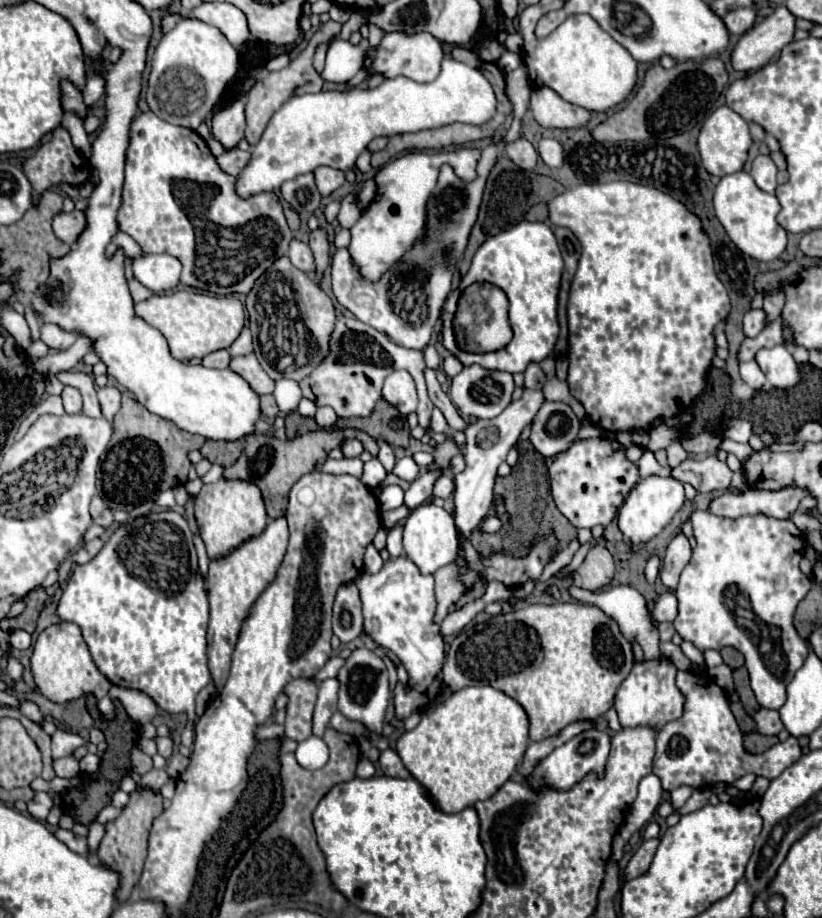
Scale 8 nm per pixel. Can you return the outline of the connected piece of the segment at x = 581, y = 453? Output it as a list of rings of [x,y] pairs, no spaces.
[[[607,437],[581,439],[553,459],[549,467],[551,495],[557,509],[571,521],[573,527],[591,529],[595,525],[609,525],[631,487],[635,487],[637,473],[637,465],[627,459],[625,447],[619,441]]]

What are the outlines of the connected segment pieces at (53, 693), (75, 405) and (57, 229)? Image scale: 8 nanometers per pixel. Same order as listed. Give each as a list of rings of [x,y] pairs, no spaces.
[[[55,623],[37,637],[31,655],[31,669],[39,691],[55,703],[67,703],[83,695],[95,695],[101,699],[111,689],[109,679],[93,663],[81,629],[75,623]]]
[[[65,385],[63,393],[61,393],[61,399],[63,399],[63,405],[65,405],[67,413],[81,413],[81,393],[75,387]]]
[[[71,211],[71,213],[57,213],[53,217],[53,233],[57,239],[61,239],[63,243],[67,243],[69,247],[75,245],[77,237],[81,235],[81,231],[85,229],[85,213],[83,211]]]

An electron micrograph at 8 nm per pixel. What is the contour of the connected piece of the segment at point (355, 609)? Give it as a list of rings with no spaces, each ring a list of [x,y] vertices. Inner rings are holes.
[[[345,583],[339,587],[333,603],[333,633],[341,643],[353,641],[363,633],[363,613],[361,599],[355,583]]]

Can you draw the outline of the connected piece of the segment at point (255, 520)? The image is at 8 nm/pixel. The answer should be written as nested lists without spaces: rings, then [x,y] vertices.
[[[219,479],[217,483],[203,485],[199,495],[195,497],[195,521],[209,557],[225,557],[239,543],[253,535],[259,535],[265,529],[267,513],[261,491],[255,483],[245,483],[239,479]]]

